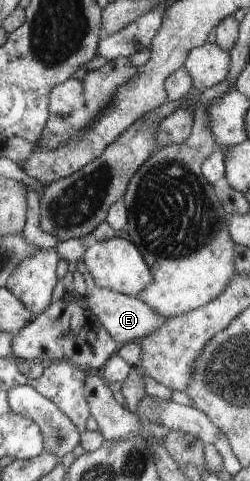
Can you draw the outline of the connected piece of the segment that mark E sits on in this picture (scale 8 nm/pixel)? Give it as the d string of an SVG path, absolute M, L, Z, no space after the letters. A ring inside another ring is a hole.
M96 286L92 292L86 292L83 300L86 301L87 307L98 318L108 334L121 345L132 341L140 342L141 339L154 333L158 327L161 327L168 320L137 297L123 295Z

